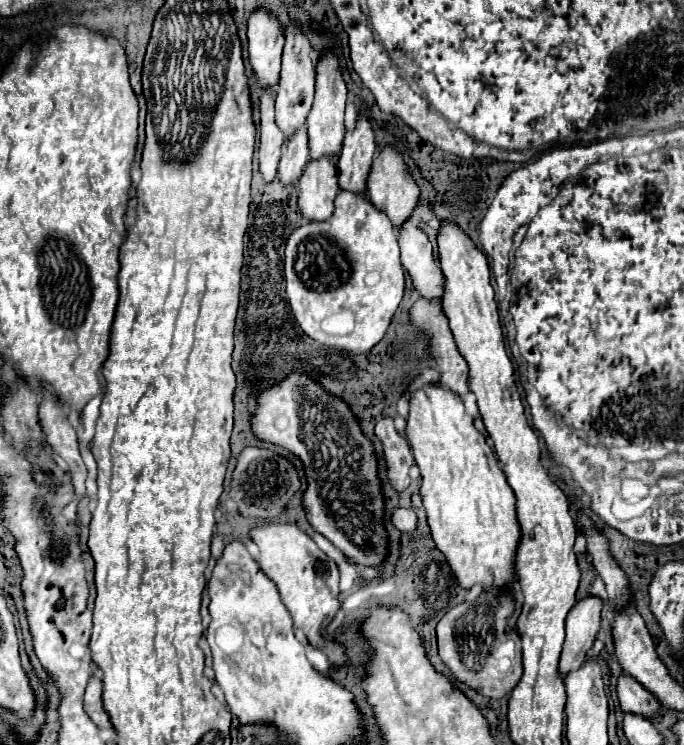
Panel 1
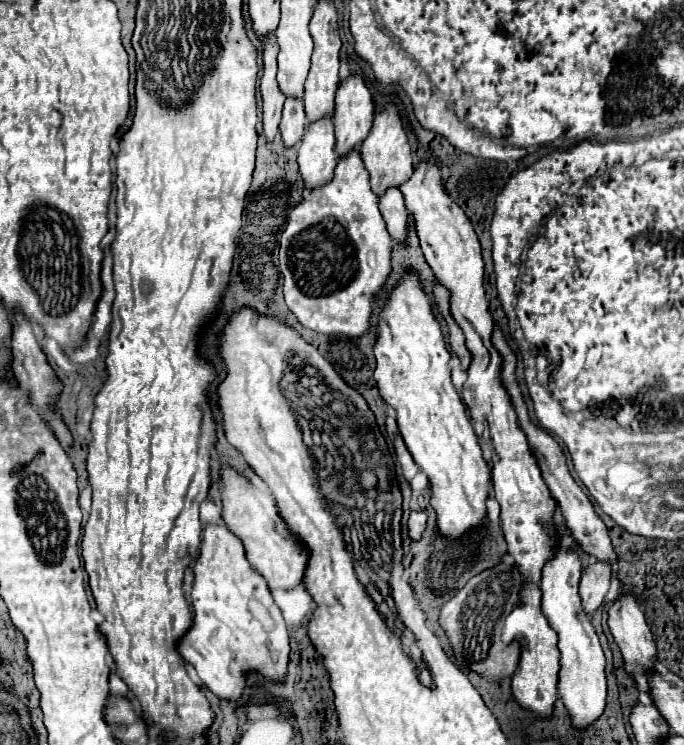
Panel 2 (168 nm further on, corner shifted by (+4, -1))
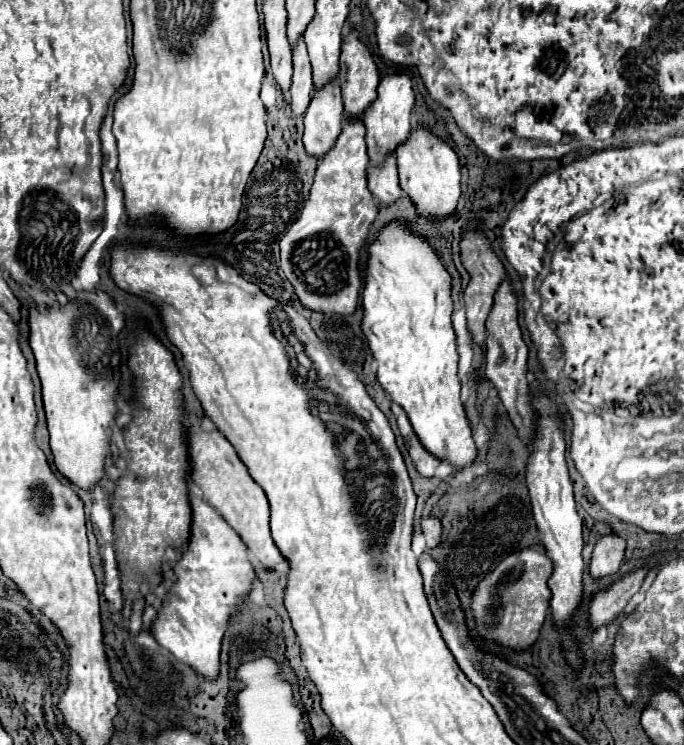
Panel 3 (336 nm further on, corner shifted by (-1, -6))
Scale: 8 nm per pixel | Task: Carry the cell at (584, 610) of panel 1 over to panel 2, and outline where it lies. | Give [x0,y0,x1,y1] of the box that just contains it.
[580,562,612,616]

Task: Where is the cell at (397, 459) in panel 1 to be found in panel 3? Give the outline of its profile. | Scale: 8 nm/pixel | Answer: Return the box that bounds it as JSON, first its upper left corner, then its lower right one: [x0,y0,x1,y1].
[395,409,441,477]

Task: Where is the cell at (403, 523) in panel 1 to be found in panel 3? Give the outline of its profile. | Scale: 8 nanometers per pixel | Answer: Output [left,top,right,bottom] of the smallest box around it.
[423,517,443,549]

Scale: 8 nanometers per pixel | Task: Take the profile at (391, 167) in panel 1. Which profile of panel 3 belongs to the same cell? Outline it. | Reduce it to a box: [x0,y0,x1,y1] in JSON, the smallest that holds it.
[365,73,413,163]

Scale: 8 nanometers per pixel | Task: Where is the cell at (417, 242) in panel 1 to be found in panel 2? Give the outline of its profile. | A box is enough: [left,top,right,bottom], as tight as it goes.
[380,188,408,244]

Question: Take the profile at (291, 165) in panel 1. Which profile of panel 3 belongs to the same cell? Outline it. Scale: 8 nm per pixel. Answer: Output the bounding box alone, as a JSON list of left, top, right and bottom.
[289,37,313,117]

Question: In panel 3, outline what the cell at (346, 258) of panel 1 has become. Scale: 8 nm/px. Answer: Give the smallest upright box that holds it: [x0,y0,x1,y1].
[279,117,377,315]

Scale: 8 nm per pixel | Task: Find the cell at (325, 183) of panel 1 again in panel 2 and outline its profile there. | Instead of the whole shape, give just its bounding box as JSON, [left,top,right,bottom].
[298,118,336,190]

